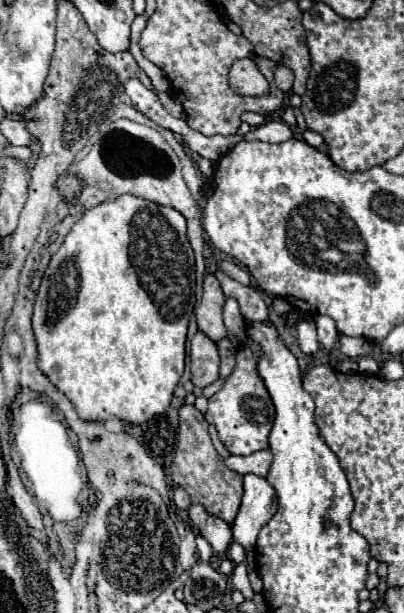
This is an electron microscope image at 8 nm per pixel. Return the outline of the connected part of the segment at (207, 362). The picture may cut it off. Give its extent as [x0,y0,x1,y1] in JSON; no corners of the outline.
[190,332,220,388]

